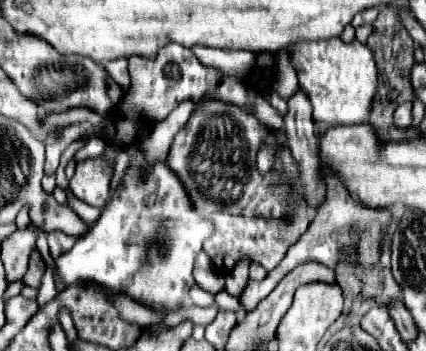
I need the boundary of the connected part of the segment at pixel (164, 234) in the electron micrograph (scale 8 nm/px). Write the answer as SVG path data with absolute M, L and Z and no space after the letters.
M137 144L127 146L125 152L129 154L129 168L127 176L113 196L113 200L105 206L103 216L97 220L97 224L75 242L73 250L61 254L55 258L55 276L63 282L63 286L81 284L81 282L95 282L103 286L111 286L113 290L127 290L133 300L147 308L159 308L173 310L175 304L179 304L179 294L189 294L189 286L193 280L193 262L195 256L201 252L203 242L211 236L213 226L209 222L201 222L187 198L187 192L183 190L183 184L171 170L167 170L165 162L155 164L145 180L139 178L141 164L145 162L143 152Z

